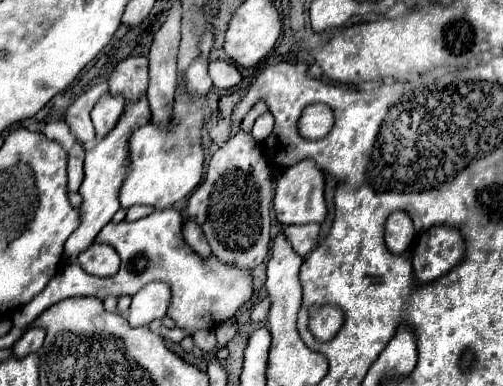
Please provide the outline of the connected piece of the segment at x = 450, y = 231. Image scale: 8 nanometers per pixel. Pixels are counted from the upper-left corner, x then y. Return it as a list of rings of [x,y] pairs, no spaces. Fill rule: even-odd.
[[[433,226],[423,232],[413,250],[413,270],[419,284],[447,274],[463,258],[463,238],[455,228]]]

